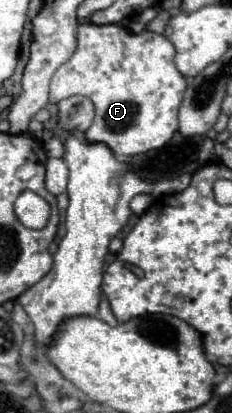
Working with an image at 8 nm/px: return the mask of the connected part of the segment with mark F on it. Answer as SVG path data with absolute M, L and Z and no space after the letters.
M85 22L79 26L77 52L65 64L61 64L59 70L55 72L55 76L51 78L51 96L49 98L53 104L63 98L75 96L75 94L91 98L95 104L97 116L95 116L91 128L87 130L85 140L87 142L105 142L119 158L157 150L157 148L165 146L179 128L177 112L179 112L179 104L183 100L183 92L187 88L187 80L175 68L173 58L175 58L173 44L161 34L153 34L153 32L133 34L121 24L99 26L99 24Z

